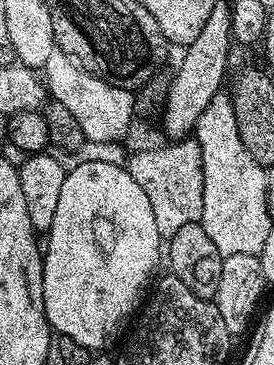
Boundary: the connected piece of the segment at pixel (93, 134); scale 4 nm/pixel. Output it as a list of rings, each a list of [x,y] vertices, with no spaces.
[[[58,48],[53,52],[53,56],[49,56],[41,70],[45,75],[45,85],[50,97],[65,104],[65,108],[73,112],[77,124],[81,124],[84,139],[115,142],[126,139],[126,134],[131,130],[131,121],[135,122],[137,118],[134,112],[135,95],[132,91],[101,80]]]

